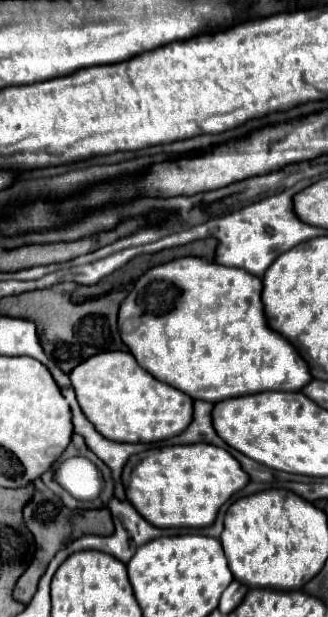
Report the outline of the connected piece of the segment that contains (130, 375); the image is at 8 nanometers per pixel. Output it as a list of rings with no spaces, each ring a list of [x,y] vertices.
[[[101,352],[69,372],[77,402],[87,420],[107,440],[159,442],[181,434],[193,418],[193,400],[147,374],[129,352]]]

